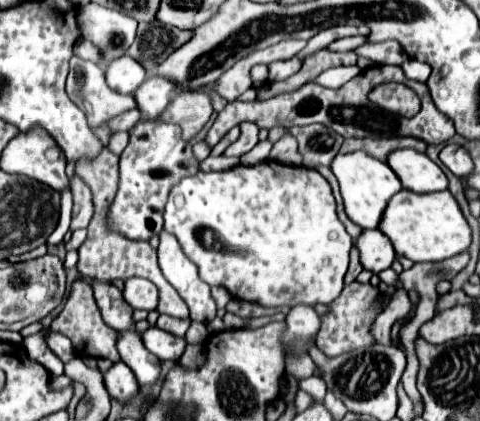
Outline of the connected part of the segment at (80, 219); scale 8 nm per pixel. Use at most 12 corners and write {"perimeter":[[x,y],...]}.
{"perimeter":[[75,176],[71,180],[71,230],[87,228],[93,216],[89,188]]}

